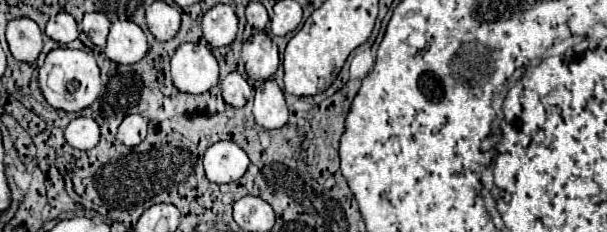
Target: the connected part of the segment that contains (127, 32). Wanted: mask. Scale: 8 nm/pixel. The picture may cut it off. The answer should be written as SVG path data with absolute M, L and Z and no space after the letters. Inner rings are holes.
M116 21L110 27L108 43L106 43L106 55L114 63L136 63L140 61L148 51L146 35L144 31L132 23L132 21Z

